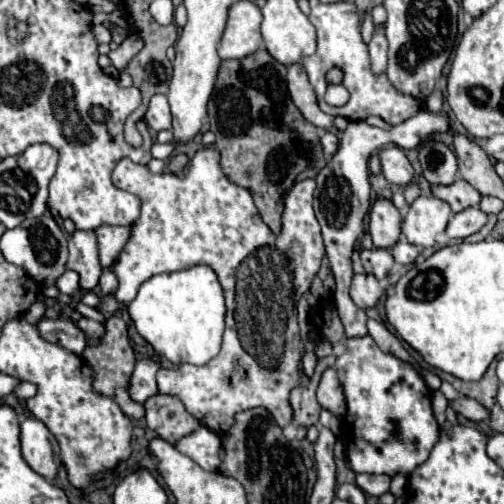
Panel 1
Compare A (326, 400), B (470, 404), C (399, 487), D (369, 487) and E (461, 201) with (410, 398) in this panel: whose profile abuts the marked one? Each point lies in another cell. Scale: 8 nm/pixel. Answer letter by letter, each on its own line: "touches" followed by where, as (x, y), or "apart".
A: touches (343, 391)
B: apart
C: touches (399, 473)
D: touches (374, 473)
E: apart

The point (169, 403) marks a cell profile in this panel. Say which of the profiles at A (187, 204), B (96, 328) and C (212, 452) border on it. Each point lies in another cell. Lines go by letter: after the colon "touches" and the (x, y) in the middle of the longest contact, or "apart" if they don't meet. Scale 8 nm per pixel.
A: touches (183, 405)
B: apart
C: touches (187, 434)

